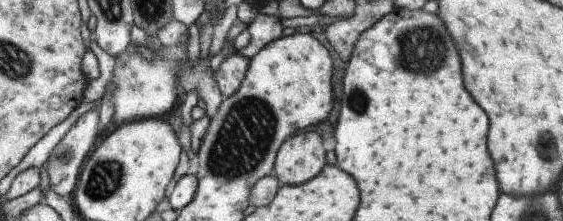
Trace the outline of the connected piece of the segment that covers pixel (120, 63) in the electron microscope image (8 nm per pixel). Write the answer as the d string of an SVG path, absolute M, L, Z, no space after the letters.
M186 46L181 47L161 47L157 54L153 54L152 62L147 62L141 55L127 50L114 57L115 68L112 79L116 84L112 97L114 111L113 121L117 125L125 121L134 121L135 119L153 118L165 114L173 102L175 102L178 82L175 84L176 72L181 59L185 58Z

